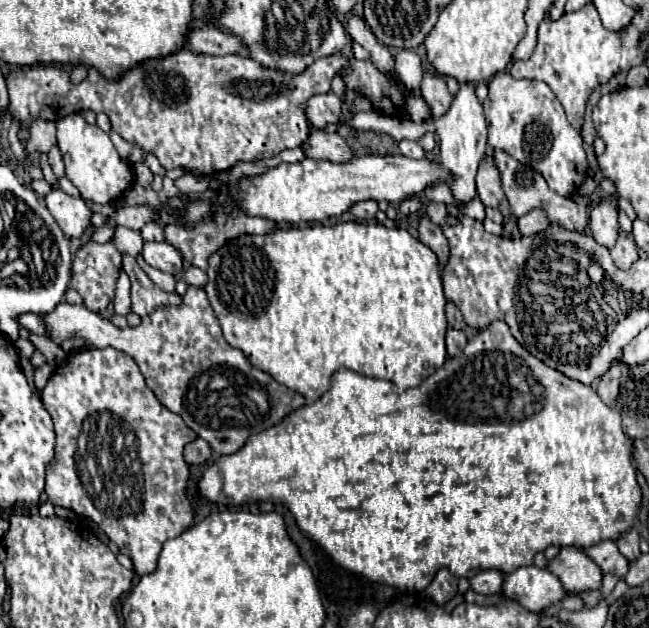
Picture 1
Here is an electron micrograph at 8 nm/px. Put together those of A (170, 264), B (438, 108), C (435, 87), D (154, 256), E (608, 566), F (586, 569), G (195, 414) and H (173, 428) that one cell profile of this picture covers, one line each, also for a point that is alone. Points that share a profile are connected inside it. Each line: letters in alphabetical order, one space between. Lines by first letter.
A D
B C
E
F
G
H

